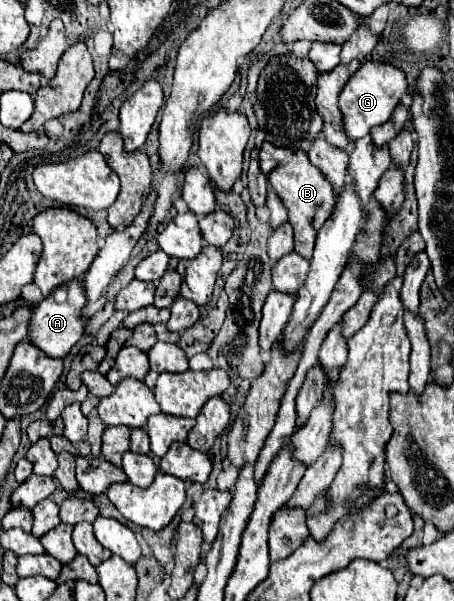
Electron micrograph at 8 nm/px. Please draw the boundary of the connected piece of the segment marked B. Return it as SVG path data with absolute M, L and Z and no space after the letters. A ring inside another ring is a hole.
M263 141L259 147L259 159L261 159L261 167L265 171L269 185L275 189L275 193L279 195L279 199L283 201L283 205L289 211L289 223L295 231L295 251L303 259L311 261L317 231L329 219L329 215L335 207L335 193L333 193L331 183L327 183L327 179L323 179L319 169L311 165L311 161L307 159L307 153L303 153L303 151L283 149L283 147L275 147L275 145Z

